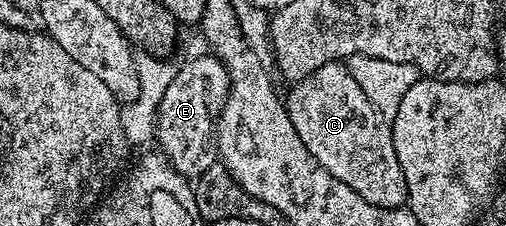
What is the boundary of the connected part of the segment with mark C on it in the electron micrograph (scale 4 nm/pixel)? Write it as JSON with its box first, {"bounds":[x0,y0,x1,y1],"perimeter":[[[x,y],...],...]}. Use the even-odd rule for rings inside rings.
{"bounds":[285,62,407,207],"perimeter":[[[344,62],[324,63],[319,69],[288,88],[285,108],[299,133],[299,141],[307,145],[311,157],[339,177],[343,185],[351,185],[363,201],[380,207],[400,207],[407,199],[407,185],[399,157],[393,144],[393,129],[367,101],[367,93],[359,89],[359,81],[351,77]]]}

